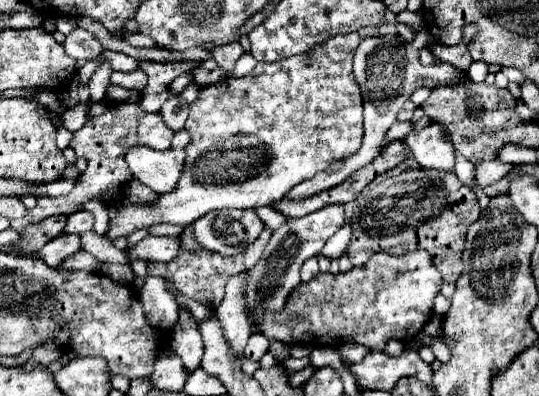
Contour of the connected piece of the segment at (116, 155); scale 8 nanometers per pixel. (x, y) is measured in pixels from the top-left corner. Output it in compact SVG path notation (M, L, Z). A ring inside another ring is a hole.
M139 103L109 105L103 115L89 119L77 133L73 133L71 149L77 153L77 157L85 157L89 161L85 173L75 181L75 189L63 197L39 199L37 207L29 211L25 221L35 223L51 215L71 215L77 211L77 205L85 205L89 199L97 199L97 195L105 195L105 199L101 199L103 203L119 201L125 183L125 151L135 145L165 151L171 147L171 129L165 125L159 113L145 113Z

